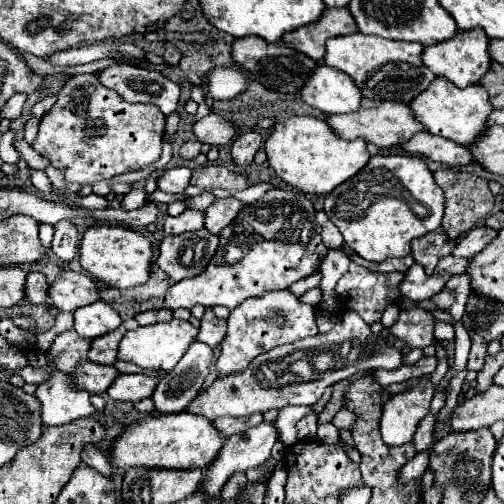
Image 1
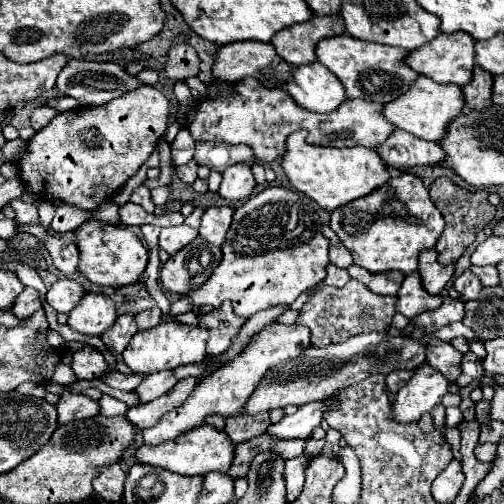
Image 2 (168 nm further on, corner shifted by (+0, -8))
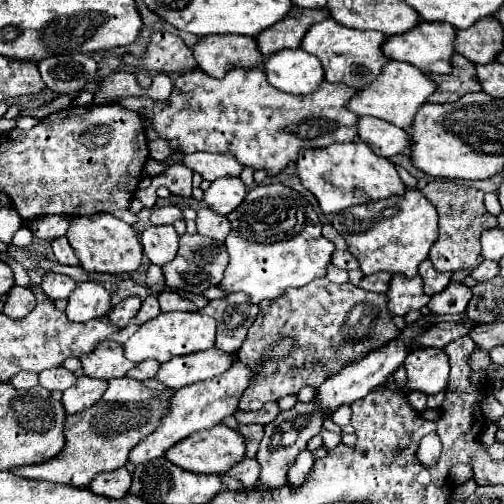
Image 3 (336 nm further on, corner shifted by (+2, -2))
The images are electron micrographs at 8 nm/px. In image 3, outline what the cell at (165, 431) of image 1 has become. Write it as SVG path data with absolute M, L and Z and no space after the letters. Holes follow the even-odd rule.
M217 424L209 430L191 434L189 438L183 438L165 452L165 458L171 460L175 466L181 466L183 470L197 474L225 474L225 470L237 464L243 456L245 456L245 440L241 438L239 432L227 428L225 424Z

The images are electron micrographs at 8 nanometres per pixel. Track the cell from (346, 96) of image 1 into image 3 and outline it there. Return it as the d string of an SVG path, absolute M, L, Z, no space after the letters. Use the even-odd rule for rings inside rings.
M281 50L265 60L269 84L289 94L313 94L325 80L325 70L317 56L305 50Z

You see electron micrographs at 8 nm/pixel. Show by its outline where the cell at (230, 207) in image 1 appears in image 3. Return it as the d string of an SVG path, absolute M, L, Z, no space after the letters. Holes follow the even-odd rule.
M207 206L197 210L197 232L201 236L209 236L213 240L225 240L225 216L215 214Z

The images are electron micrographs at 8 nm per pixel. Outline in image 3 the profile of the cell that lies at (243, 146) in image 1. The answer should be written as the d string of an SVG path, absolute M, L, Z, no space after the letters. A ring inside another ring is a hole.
M223 176L211 184L203 200L211 210L215 210L221 216L227 216L243 202L245 196L247 196L247 186L239 176Z

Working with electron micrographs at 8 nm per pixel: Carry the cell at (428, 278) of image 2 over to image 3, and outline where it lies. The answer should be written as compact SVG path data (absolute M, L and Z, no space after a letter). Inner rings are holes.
M423 260L421 266L419 266L419 276L423 278L423 284L425 284L425 294L435 294L439 290L443 290L447 284L449 284L449 278L451 274L449 272L437 272L431 264L431 260Z

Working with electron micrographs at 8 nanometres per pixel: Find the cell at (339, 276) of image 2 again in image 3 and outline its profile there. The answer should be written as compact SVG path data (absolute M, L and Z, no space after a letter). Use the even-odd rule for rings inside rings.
M329 264L327 266L327 280L335 282L335 284L343 284L347 280L347 270L341 270L341 268Z

